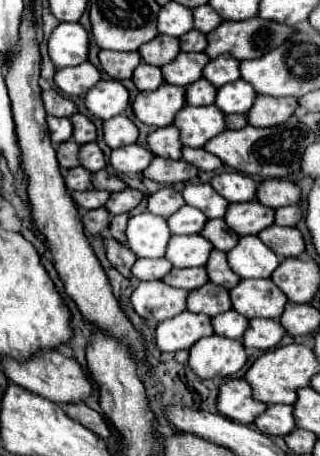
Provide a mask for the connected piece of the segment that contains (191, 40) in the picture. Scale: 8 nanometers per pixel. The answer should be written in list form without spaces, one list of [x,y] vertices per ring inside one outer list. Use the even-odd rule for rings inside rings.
[[[196,29],[184,33],[184,37],[180,37],[178,41],[180,41],[180,51],[204,51],[206,49],[206,35],[198,33]]]

